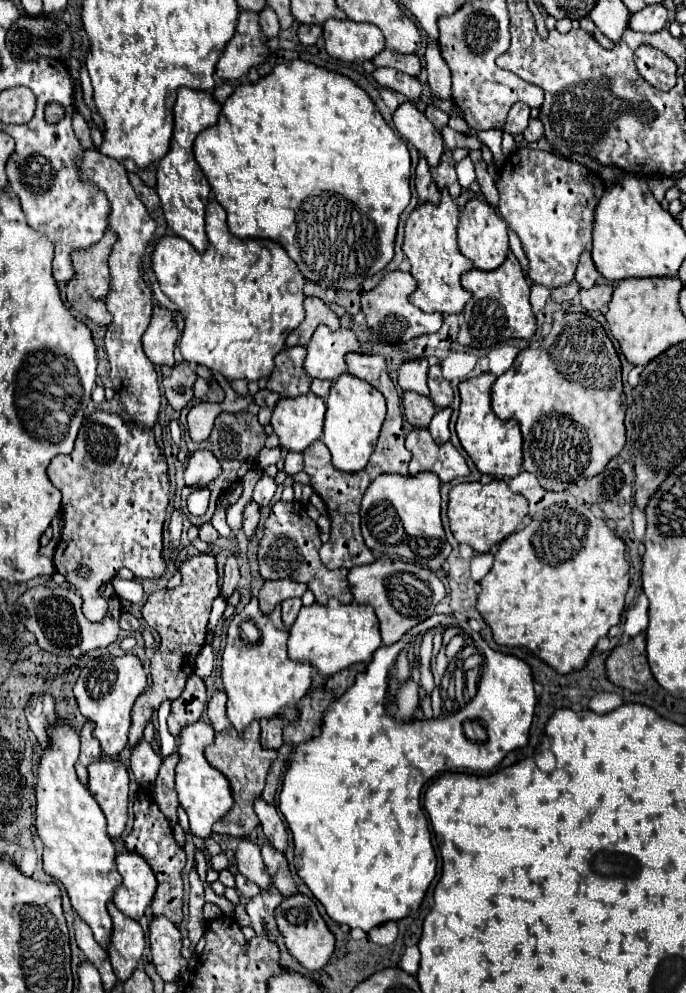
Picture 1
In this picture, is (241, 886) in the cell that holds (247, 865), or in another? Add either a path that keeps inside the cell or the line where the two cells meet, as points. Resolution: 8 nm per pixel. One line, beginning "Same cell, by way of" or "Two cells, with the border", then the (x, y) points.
Two cells, with the border (239, 873), (242, 874), (242, 876), (248, 878), (248, 880), (254, 882), (254, 884), (257, 884), (261, 892)

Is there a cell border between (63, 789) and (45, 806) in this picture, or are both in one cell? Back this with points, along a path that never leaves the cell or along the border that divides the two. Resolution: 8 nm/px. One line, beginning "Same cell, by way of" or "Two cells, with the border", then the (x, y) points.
Same cell, by way of (53, 785)

